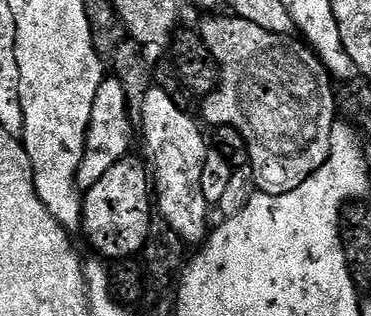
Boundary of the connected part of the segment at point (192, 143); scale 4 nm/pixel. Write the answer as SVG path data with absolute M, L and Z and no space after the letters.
M152 87L147 90L141 110L143 137L147 140L148 151L155 156L153 189L157 194L158 212L184 242L202 242L209 233L209 206L205 195L201 195L201 167L205 167L209 145L203 142L203 133L195 126L194 119L175 100L164 89Z

